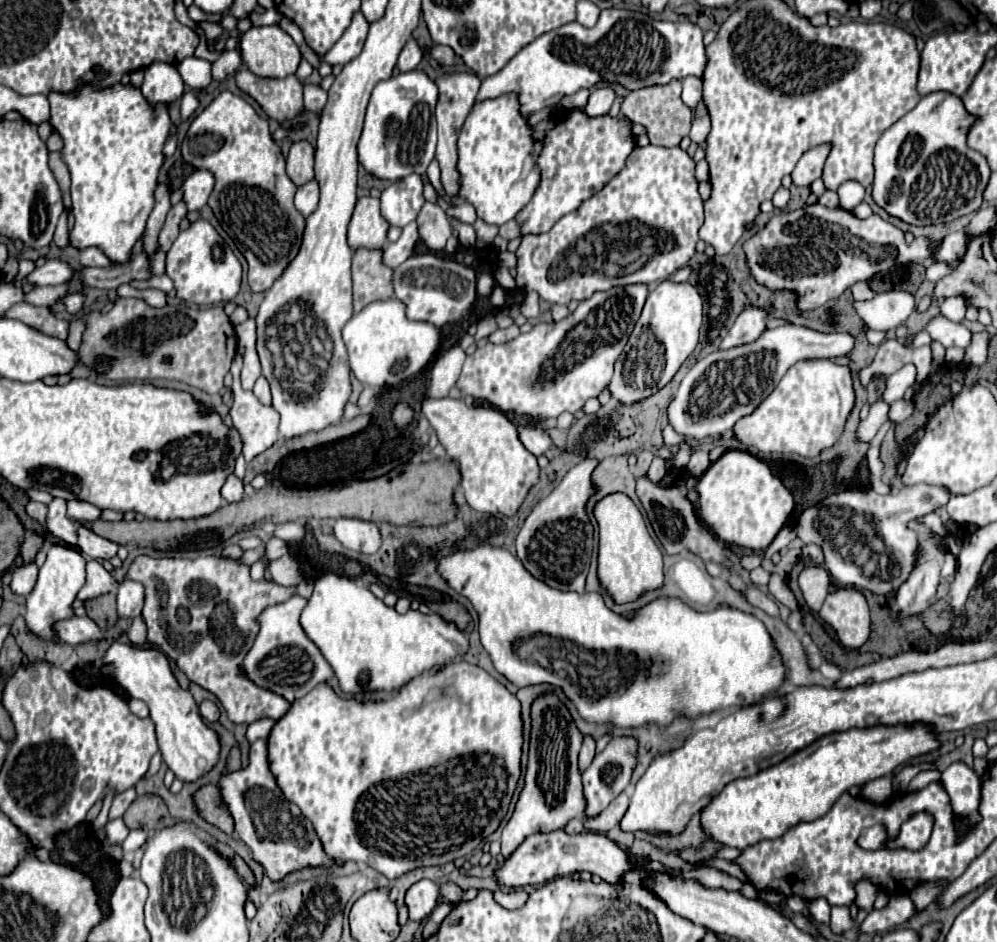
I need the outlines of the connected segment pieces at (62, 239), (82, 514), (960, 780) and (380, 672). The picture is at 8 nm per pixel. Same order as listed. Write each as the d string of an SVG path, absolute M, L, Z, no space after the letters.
M67 209L61 213L59 217L59 223L57 223L57 229L55 229L55 237L53 237L53 243L57 243L59 247L65 247L65 243L69 241L69 229L67 229Z
M67 501L67 515L77 521L95 521L101 515L101 509L87 501Z
M957 761L957 763L951 763L943 771L941 783L951 797L953 811L959 817L965 817L959 823L959 831L963 831L967 825L977 823L979 821L979 811L977 811L977 807L979 807L979 785L981 785L979 775L971 767L967 767L965 763Z
M327 573L315 581L315 591L301 613L301 625L307 637L319 647L327 663L333 667L343 693L395 691L407 685L411 679L429 673L435 667L449 665L455 657L461 657L469 651L469 637L459 631L455 623L445 621L437 613L421 613L415 609L399 615L393 607L387 607L381 599L377 599L367 587L361 587L357 581L335 573Z

